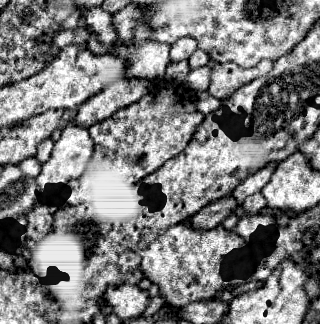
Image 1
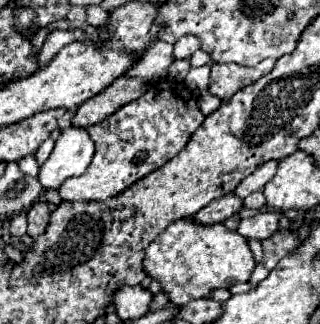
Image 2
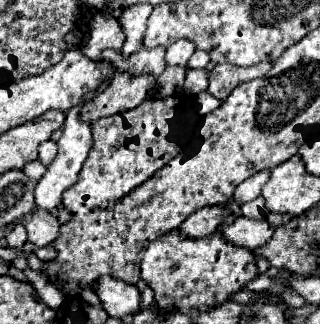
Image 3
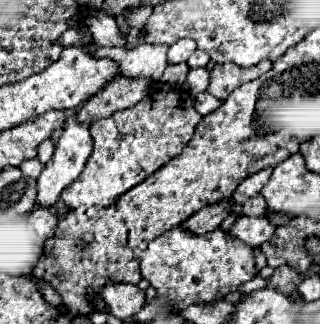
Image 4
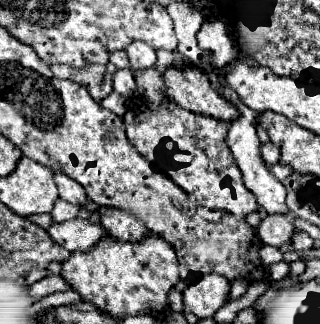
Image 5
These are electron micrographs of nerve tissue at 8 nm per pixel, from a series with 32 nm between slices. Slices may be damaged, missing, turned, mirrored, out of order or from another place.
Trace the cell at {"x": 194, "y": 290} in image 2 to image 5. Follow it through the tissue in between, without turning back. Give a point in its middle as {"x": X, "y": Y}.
{"x": 128, "y": 279}

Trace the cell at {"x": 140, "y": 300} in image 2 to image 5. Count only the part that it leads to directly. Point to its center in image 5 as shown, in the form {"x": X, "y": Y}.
{"x": 202, "y": 298}

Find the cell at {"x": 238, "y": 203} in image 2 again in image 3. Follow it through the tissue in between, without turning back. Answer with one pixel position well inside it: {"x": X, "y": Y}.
{"x": 203, "y": 223}

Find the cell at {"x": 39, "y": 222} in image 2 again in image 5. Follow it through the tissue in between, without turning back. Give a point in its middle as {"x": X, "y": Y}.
{"x": 275, "y": 230}

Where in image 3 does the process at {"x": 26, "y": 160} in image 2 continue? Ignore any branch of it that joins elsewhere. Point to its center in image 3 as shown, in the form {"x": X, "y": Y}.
{"x": 34, "y": 169}

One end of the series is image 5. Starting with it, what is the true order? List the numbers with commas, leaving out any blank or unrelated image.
5, 3, 4, 1, 2

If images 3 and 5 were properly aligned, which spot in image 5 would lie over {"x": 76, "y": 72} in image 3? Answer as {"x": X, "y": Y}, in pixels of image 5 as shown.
{"x": 243, "y": 72}

